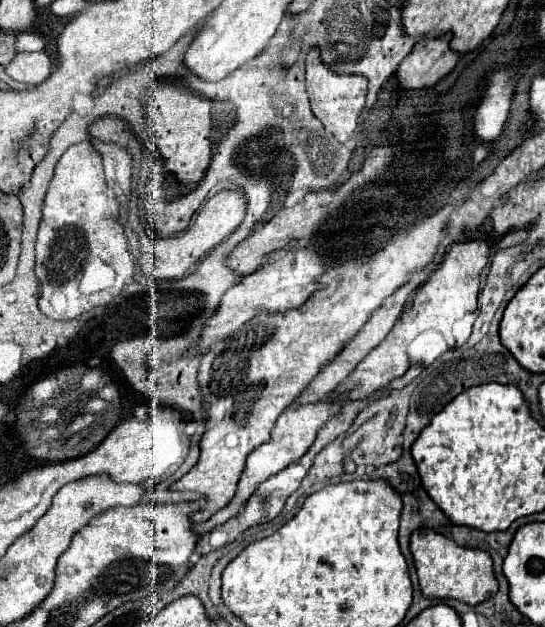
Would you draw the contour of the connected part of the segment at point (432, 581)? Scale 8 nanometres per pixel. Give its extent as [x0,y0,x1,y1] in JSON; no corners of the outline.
[410,529,498,605]

